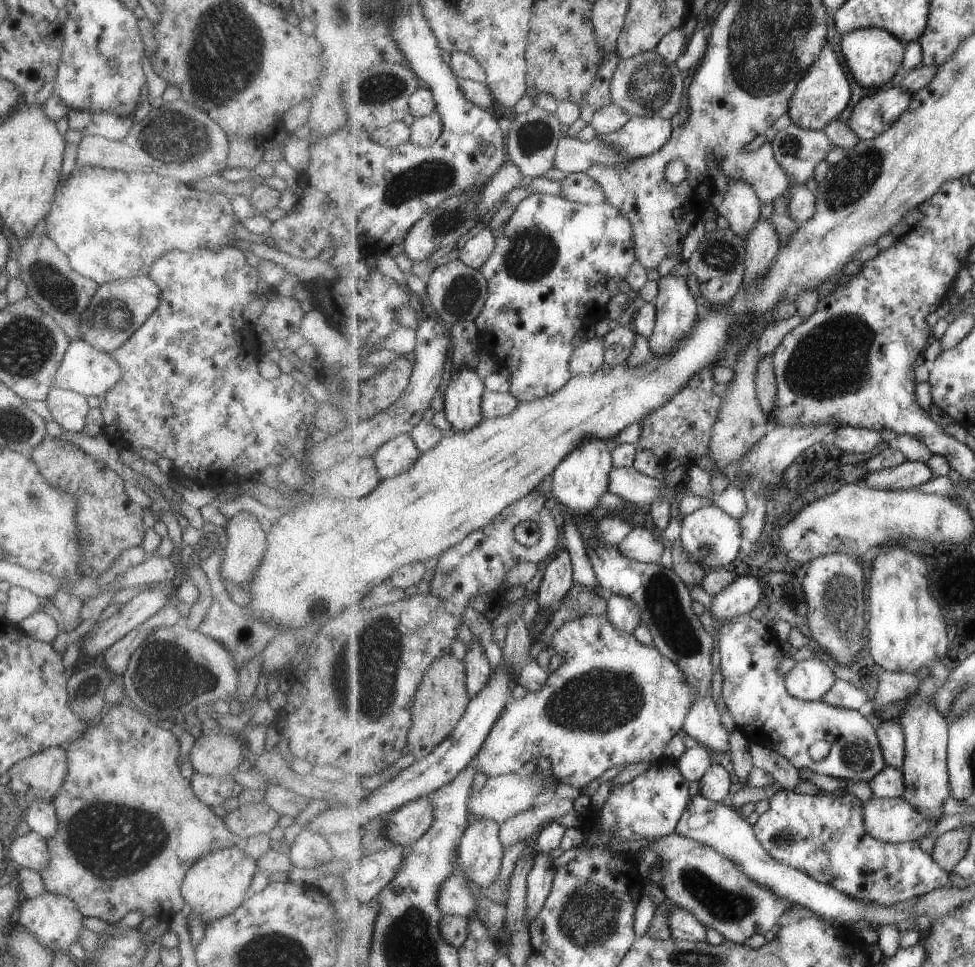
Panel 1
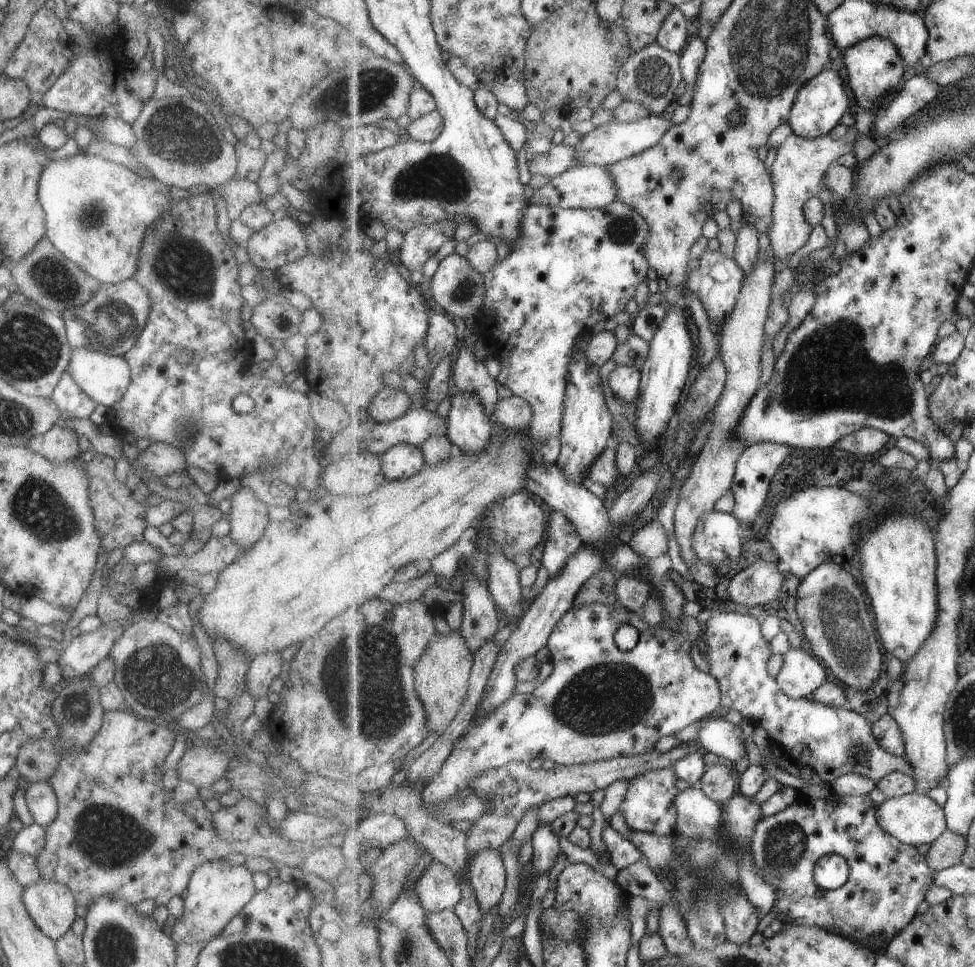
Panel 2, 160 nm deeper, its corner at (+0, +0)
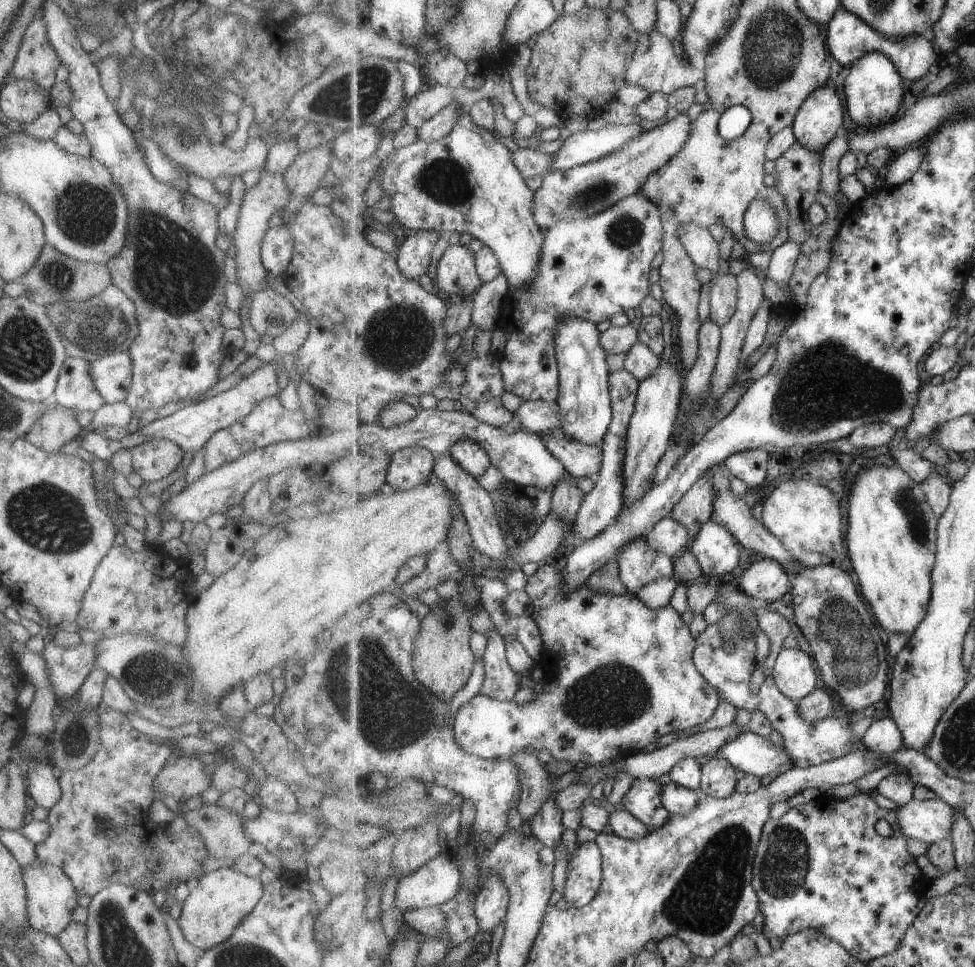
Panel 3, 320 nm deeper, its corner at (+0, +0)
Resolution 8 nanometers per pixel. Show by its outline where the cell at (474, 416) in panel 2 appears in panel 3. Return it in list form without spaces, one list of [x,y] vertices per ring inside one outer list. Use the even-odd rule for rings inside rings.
[[[466,437],[457,441],[449,451],[455,460],[478,479],[484,476],[485,471],[492,465],[489,453],[473,439]]]

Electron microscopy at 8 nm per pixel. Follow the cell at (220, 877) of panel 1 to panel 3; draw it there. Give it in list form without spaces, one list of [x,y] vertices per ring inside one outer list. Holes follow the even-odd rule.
[[[220,867],[199,876],[197,886],[189,891],[183,901],[181,913],[176,919],[184,939],[197,950],[206,951],[225,942],[241,918],[251,912],[260,900],[262,885],[257,878],[238,873],[234,868]]]

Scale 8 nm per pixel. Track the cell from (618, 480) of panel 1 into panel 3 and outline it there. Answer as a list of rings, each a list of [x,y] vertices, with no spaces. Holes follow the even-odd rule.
[[[562,428],[537,434],[545,446],[579,478],[596,478],[602,469],[604,450],[601,445],[588,445],[571,438]]]

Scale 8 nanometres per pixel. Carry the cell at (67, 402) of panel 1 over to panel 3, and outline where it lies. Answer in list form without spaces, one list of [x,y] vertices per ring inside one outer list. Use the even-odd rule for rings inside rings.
[[[75,357],[63,361],[52,400],[77,412],[86,410],[93,413],[105,403],[90,379],[89,362]]]

